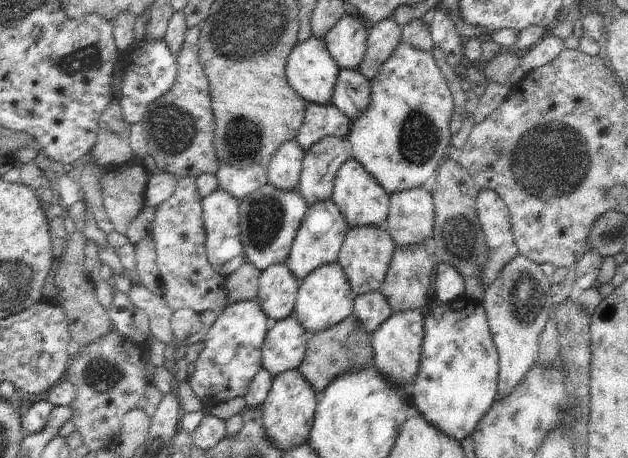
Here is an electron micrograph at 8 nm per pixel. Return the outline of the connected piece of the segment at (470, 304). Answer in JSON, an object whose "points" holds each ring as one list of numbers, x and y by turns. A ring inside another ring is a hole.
{"points":[[466,294,438,306,424,318,424,337,421,346,420,367,410,389,413,411,438,428,450,439,462,442,471,437,479,421,485,418,498,394,498,352,490,331,486,310,479,300]]}

